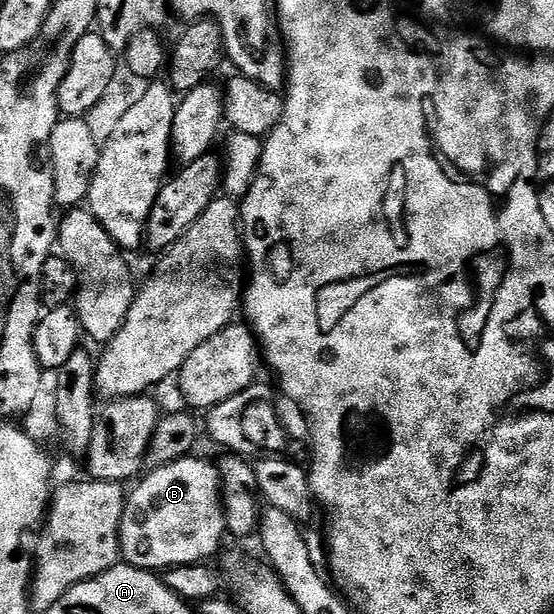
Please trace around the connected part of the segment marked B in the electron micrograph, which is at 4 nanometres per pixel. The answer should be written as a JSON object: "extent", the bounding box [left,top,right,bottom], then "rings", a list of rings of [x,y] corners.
{"extent":[120,456,226,572],"rings":[[[190,456],[180,458],[163,468],[149,470],[146,478],[128,491],[121,517],[120,557],[128,565],[141,570],[164,572],[171,566],[195,566],[209,560],[222,549],[221,537],[226,537],[225,508],[221,497],[221,480],[216,465],[211,461]]]}

